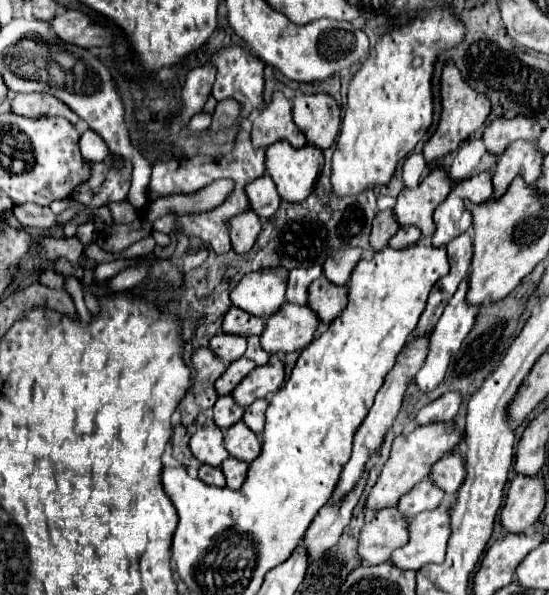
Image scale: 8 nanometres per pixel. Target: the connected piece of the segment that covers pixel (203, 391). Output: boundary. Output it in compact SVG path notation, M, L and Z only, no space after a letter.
M198 348L192 354L194 378L192 386L186 390L184 400L180 400L178 410L182 414L182 424L188 428L196 422L196 416L214 406L218 394L214 390L216 378L220 378L226 370L224 362L212 354L210 348Z

